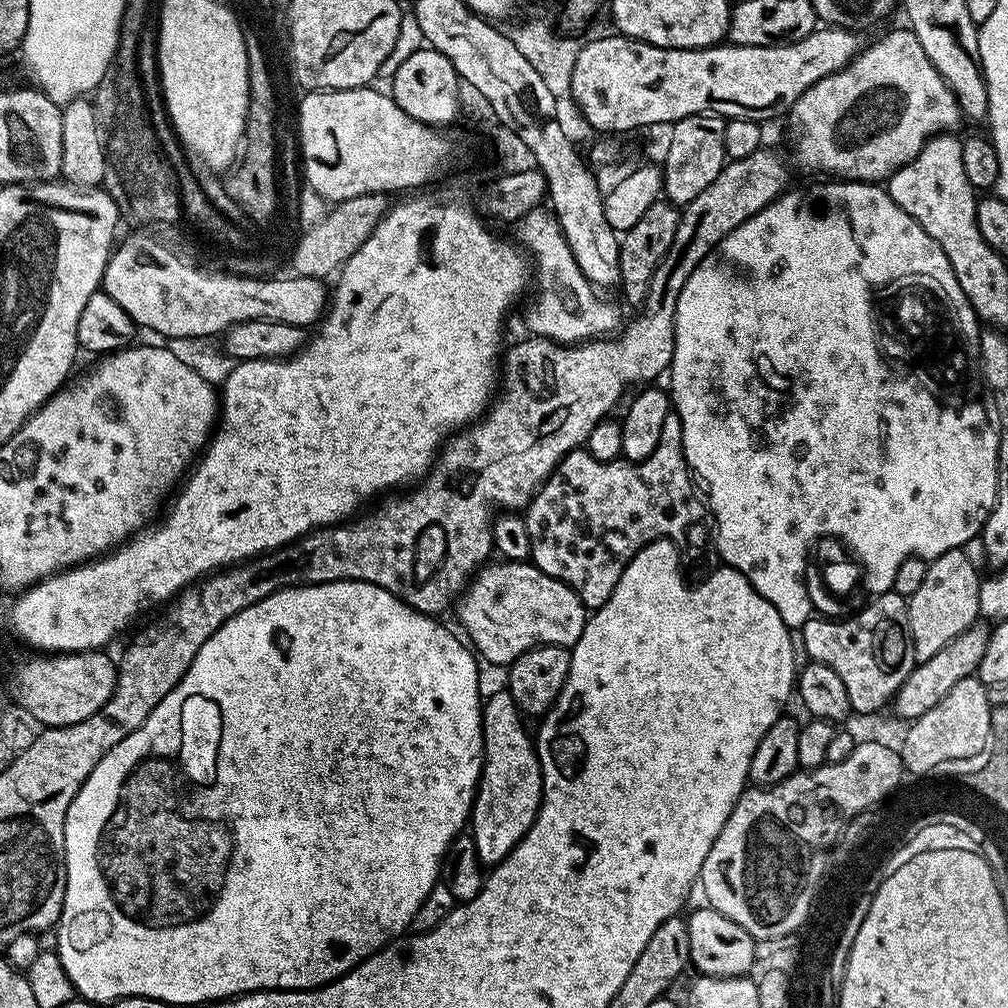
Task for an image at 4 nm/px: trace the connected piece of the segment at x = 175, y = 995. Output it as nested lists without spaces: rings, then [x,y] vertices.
[[[339,580],[325,584],[301,584],[295,588],[280,588],[274,594],[262,598],[262,602],[254,602],[254,606],[246,606],[234,618],[230,618],[220,629],[198,650],[198,658],[190,662],[190,670],[154,706],[150,718],[138,726],[114,750],[110,750],[94,766],[90,778],[78,790],[74,802],[70,802],[70,810],[66,810],[64,823],[64,865],[66,866],[66,894],[64,909],[59,924],[55,925],[58,944],[55,953],[60,956],[63,970],[75,988],[75,995],[81,1000],[88,1000],[93,1006],[111,1005],[114,1000],[122,1000],[125,996],[145,996],[151,1000],[160,1000],[166,1006],[172,1004],[208,1004],[218,1000],[230,1000],[244,996],[248,992],[294,992],[306,988],[321,988],[338,977],[346,975],[352,968],[357,968],[363,960],[368,960],[375,952],[379,952],[386,944],[403,937],[411,929],[414,914],[418,914],[418,906],[426,902],[426,894],[440,880],[440,865],[453,840],[465,831],[472,815],[472,803],[476,790],[480,786],[480,775],[484,769],[484,735],[482,734],[482,695],[480,696],[480,668],[476,665],[477,657],[473,649],[463,639],[459,640],[444,624],[439,624],[432,616],[420,612],[419,607],[409,601],[390,594],[382,586],[374,586],[370,582],[357,580]]]

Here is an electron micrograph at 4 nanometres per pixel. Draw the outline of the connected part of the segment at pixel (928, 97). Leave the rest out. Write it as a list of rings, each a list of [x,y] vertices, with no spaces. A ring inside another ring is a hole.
[[[901,26],[874,41],[869,48],[868,45],[861,47],[846,67],[807,88],[802,98],[794,102],[790,119],[792,144],[796,147],[796,160],[802,167],[829,172],[832,178],[884,182],[902,166],[918,158],[927,140],[956,130],[962,121],[962,113],[950,86],[942,74],[938,74],[934,62],[926,58],[922,42],[918,42],[911,28]]]

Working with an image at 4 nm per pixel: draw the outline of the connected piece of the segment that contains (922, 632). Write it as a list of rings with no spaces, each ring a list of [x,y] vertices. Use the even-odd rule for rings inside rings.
[[[955,548],[937,556],[929,563],[922,586],[918,586],[918,590],[907,597],[908,625],[917,664],[926,662],[926,658],[934,658],[938,650],[954,642],[958,634],[977,623],[980,616],[979,588],[982,576],[976,573],[976,568],[966,553],[964,548]]]

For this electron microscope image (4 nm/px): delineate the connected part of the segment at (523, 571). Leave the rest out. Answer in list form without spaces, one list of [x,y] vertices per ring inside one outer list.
[[[505,559],[499,563],[489,562],[479,569],[459,597],[460,624],[468,631],[467,639],[471,647],[481,657],[484,655],[490,663],[507,666],[514,663],[526,650],[536,648],[539,644],[557,644],[563,648],[576,644],[586,619],[586,609],[578,594],[574,594],[574,590],[570,590],[570,586],[562,581],[550,578],[550,574],[531,562]]]

